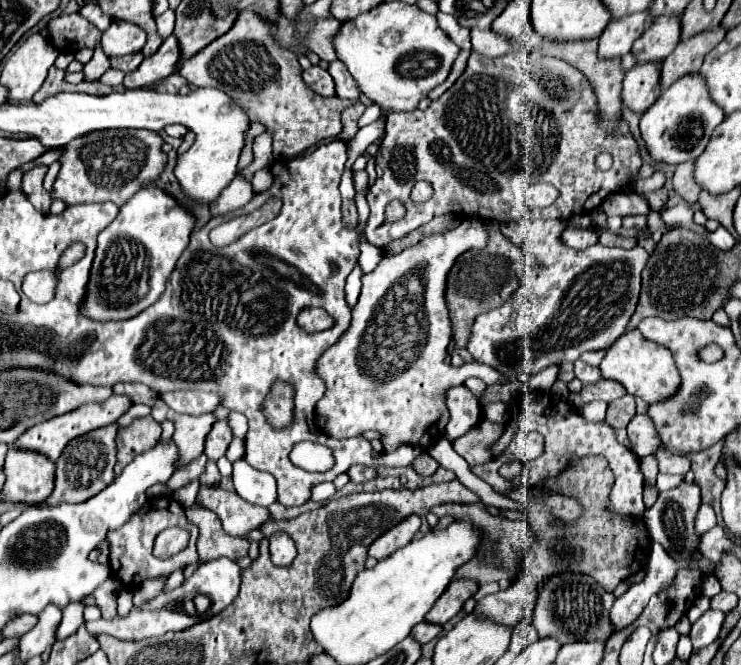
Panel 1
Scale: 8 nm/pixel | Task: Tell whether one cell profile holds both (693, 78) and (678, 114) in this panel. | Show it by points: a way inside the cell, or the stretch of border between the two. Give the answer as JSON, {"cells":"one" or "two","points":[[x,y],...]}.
{"cells":"one","points":[[694,97]]}

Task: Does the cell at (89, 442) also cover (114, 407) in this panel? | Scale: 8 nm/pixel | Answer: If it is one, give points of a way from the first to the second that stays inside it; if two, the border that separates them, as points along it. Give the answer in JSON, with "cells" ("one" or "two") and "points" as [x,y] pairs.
{"cells":"two","points":[[55,462],[63,453],[64,447],[72,439],[80,437],[84,433],[89,433],[94,429],[117,423]]}

